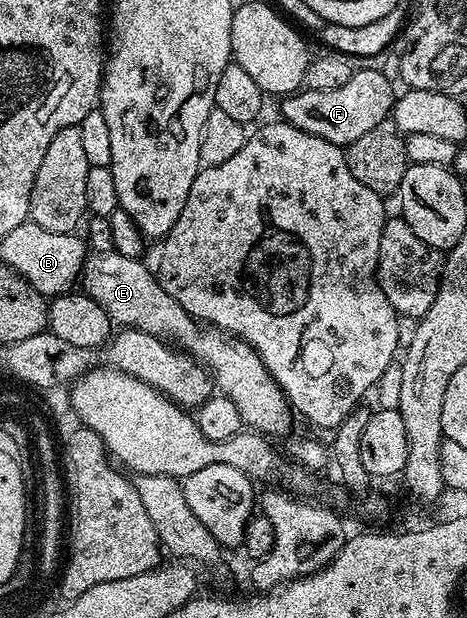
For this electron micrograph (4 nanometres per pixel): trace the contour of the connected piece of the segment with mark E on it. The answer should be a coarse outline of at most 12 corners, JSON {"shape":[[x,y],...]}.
{"shape":[[91,253],[81,289],[115,327],[173,340],[243,423],[288,433],[290,401],[244,339],[203,324],[142,258]]}

